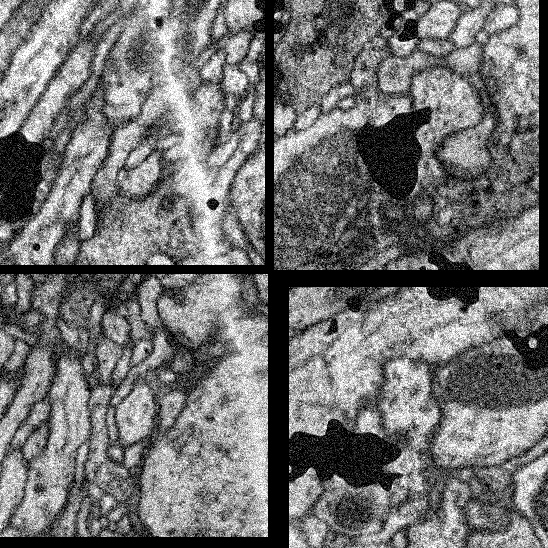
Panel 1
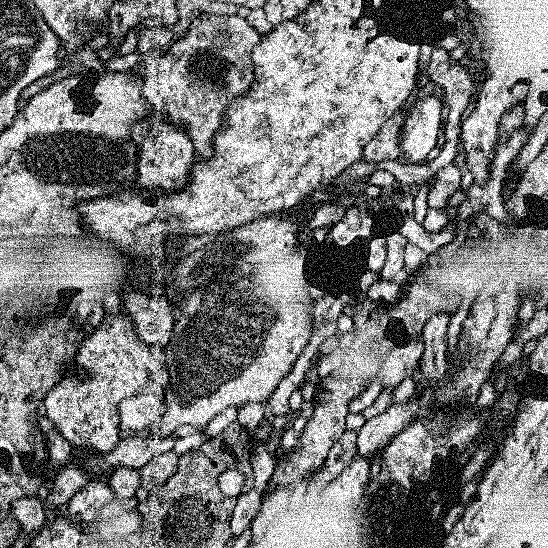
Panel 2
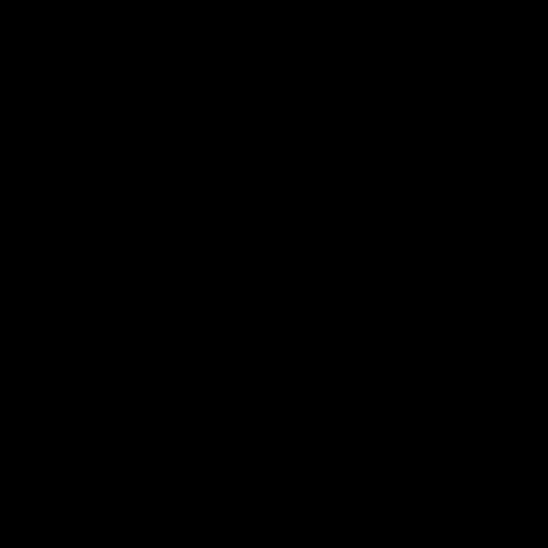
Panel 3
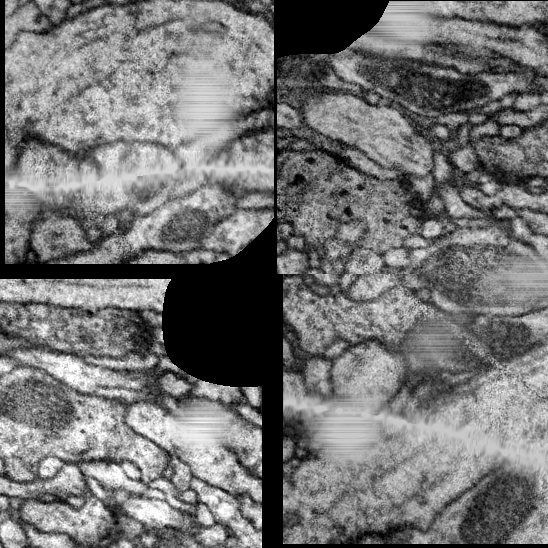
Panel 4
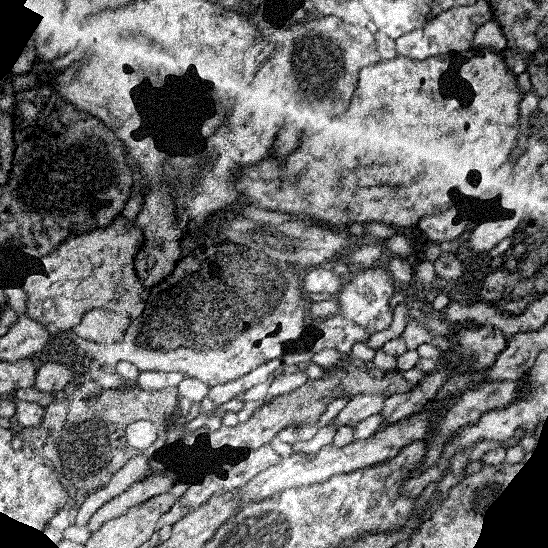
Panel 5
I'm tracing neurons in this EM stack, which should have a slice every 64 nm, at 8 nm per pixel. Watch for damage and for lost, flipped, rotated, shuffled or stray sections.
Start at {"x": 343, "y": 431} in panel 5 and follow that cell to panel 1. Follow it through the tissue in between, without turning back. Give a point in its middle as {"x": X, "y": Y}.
{"x": 138, "y": 153}

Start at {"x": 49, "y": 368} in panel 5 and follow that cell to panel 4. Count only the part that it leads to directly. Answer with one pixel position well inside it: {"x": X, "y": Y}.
{"x": 290, "y": 263}

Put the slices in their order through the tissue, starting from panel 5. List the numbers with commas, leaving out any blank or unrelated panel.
5, 2, 1, 4

